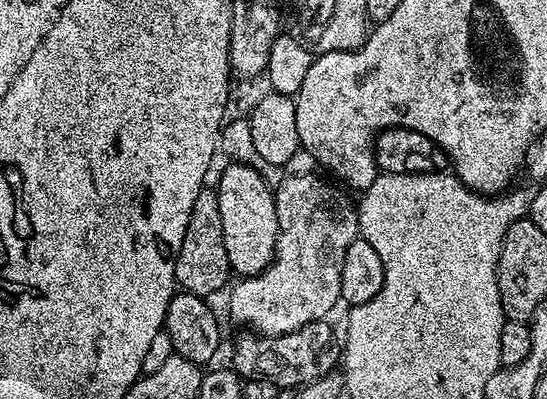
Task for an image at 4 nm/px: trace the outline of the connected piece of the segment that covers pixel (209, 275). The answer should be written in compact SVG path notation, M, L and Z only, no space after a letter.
M202 190L194 201L194 209L190 209L186 237L182 237L182 245L176 254L176 281L179 290L188 291L191 295L212 297L215 291L223 292L229 286L228 275L231 271L232 266L226 257L226 241L222 241L222 212L218 210L218 197L215 190Z

